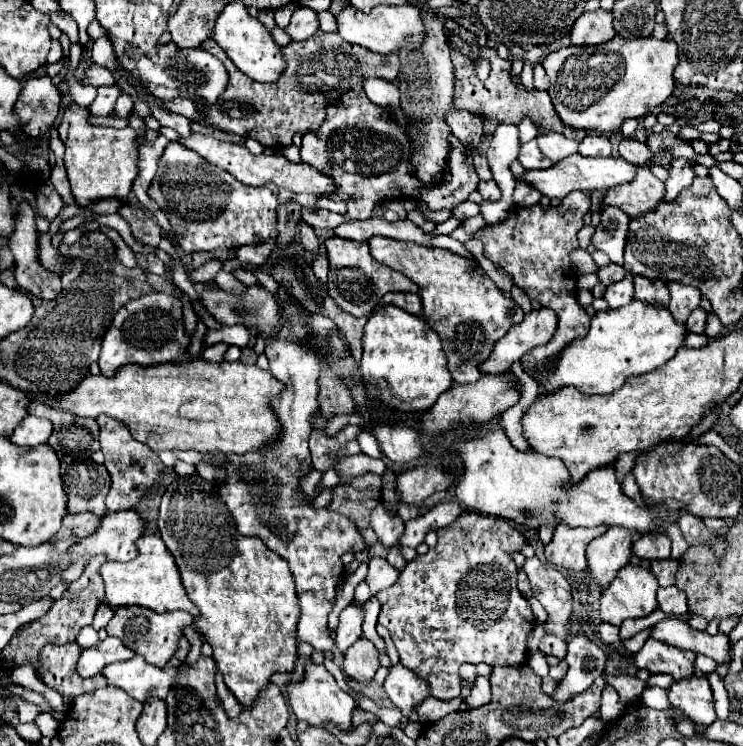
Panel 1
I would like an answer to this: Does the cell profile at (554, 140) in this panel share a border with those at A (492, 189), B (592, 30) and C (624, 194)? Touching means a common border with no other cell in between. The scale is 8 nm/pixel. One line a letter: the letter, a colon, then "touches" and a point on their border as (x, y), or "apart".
A: apart
B: apart
C: apart

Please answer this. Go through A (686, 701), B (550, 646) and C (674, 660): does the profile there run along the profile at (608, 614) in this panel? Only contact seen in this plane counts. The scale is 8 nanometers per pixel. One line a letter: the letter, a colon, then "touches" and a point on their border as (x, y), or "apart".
A: apart
B: apart
C: apart

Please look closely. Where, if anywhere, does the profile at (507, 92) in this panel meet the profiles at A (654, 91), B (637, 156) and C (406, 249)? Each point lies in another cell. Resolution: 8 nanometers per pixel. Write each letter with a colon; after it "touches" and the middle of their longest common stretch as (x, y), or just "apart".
A: touches (561, 119)
B: apart
C: apart

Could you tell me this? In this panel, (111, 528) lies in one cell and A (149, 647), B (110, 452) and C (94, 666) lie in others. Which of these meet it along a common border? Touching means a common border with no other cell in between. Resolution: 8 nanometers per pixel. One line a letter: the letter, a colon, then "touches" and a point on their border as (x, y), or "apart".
A: apart
B: touches (120, 510)
C: apart

